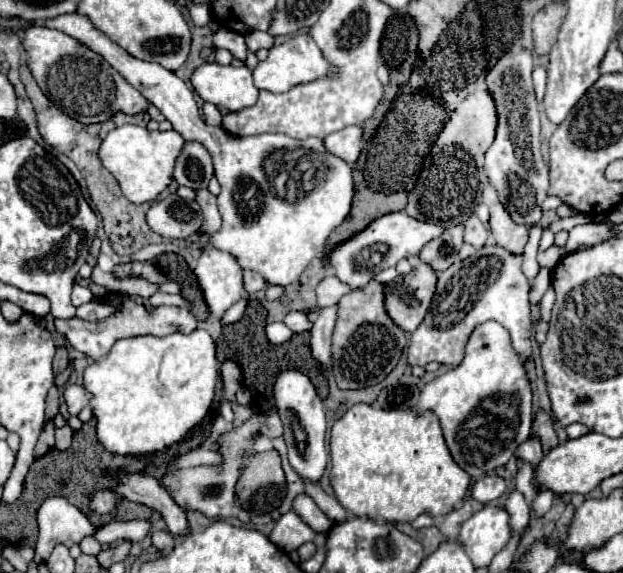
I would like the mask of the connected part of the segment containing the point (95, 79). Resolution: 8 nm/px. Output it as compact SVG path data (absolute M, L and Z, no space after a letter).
M29 25L23 29L21 43L29 55L27 65L39 89L65 115L81 123L103 123L117 111L127 115L147 111L149 103L137 89L133 89L101 55L91 51L87 45L81 45L67 33L43 25Z

